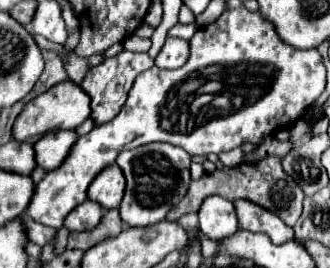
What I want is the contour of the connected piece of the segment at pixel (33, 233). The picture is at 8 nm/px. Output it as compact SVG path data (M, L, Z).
M22 216L22 224L24 224L24 232L26 232L28 240L32 240L32 242L38 244L38 246L50 244L52 238L54 238L54 234L56 234L56 230L46 230L46 226L36 224L36 222L32 222L32 220L26 218L26 216Z

